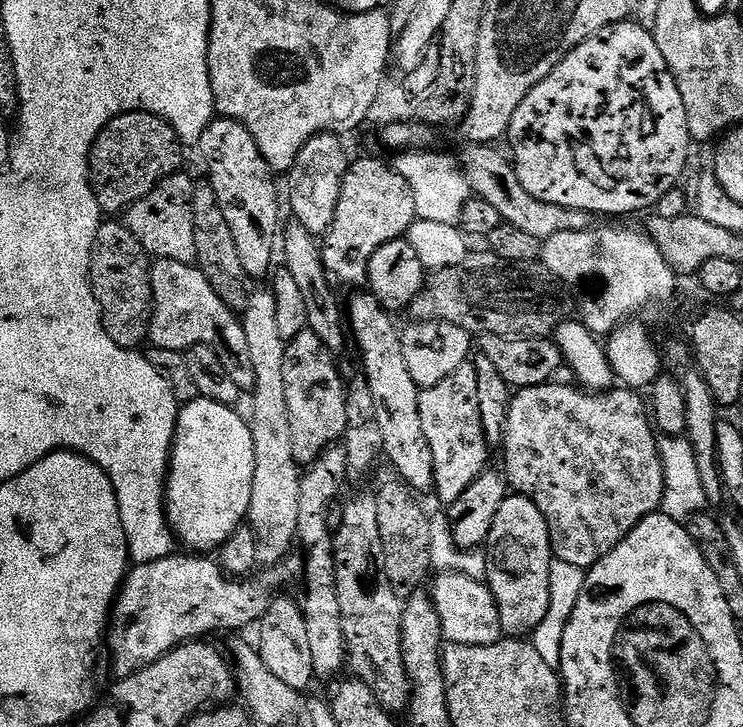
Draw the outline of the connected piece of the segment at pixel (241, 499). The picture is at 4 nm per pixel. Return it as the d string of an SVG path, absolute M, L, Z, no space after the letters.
M203 398L183 405L179 409L176 417L176 436L172 439L172 455L170 457L170 467L168 470L168 479L166 481L166 515L168 517L168 527L172 529L173 537L185 544L185 549L191 550L196 554L215 553L247 521L248 511L250 510L250 490L254 486L254 438L252 430L247 419L244 420L236 413L235 407L227 404L219 404L213 400Z

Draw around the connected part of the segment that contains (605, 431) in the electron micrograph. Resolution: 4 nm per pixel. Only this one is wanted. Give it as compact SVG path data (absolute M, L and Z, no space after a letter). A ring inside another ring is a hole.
M556 383L521 388L511 397L502 448L503 471L507 483L542 510L542 518L546 518L552 535L553 557L587 570L621 544L642 518L661 511L664 463L660 460L658 436L650 419L649 405L639 391L613 386L605 392L594 392Z

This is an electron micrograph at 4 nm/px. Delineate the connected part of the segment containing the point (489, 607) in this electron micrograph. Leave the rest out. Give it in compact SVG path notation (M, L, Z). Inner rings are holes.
M441 572L435 578L436 581L431 581L430 595L438 618L442 618L442 630L447 643L490 646L502 638L498 606L483 579L461 572Z

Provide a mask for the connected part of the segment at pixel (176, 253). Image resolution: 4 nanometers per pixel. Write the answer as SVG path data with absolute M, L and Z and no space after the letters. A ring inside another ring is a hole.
M181 170L168 176L154 186L146 198L138 198L123 213L122 222L138 242L148 251L149 257L156 260L173 260L183 264L195 265L198 254L195 246L194 222L192 221L192 191L194 180Z

